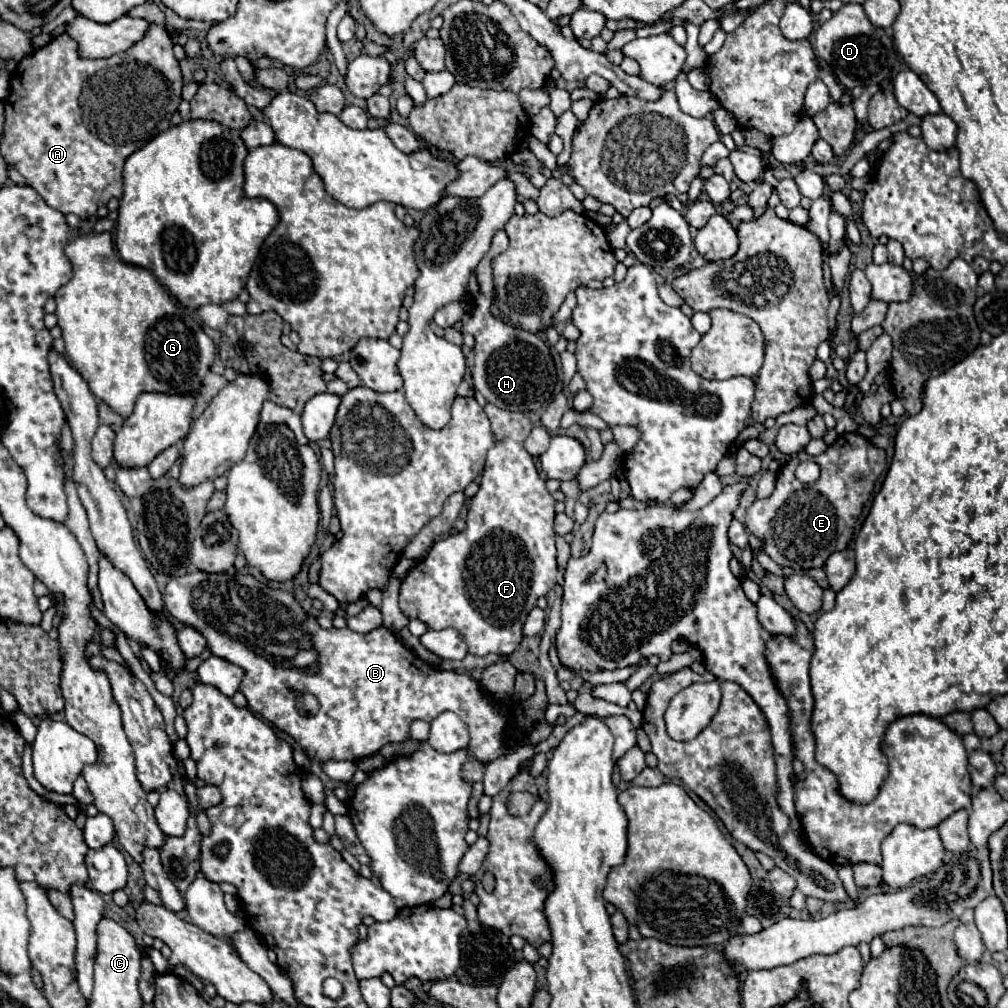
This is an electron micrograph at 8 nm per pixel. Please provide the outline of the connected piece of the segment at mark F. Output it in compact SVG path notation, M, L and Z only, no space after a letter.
M486 404L484 412L488 414L490 422L492 422L492 434L496 438L496 444L488 450L488 456L486 456L486 466L484 466L484 472L482 472L482 482L480 482L480 490L476 492L476 496L472 498L470 502L470 510L468 510L468 516L466 516L466 530L464 532L454 532L450 536L444 536L440 538L432 548L430 552L426 554L426 558L422 558L408 574L406 578L402 580L402 586L400 586L400 596L398 596L398 604L400 604L400 610L404 616L408 618L414 618L414 620L420 620L424 622L428 628L432 630L444 630L444 628L456 628L458 632L464 634L466 638L466 644L468 644L468 652L474 654L474 656L486 656L486 654L498 654L500 658L508 658L508 654L512 654L518 644L522 642L522 626L524 626L524 618L530 614L530 610L536 606L536 600L540 596L546 596L548 590L554 588L556 584L556 546L554 546L554 498L550 496L550 492L546 490L544 486L544 480L540 478L536 466L534 466L534 460L532 456L528 454L528 450L524 448L524 440L528 438L530 430L532 430L532 424L530 420L522 414L522 412L510 412L510 410L500 410L496 408L494 404Z

